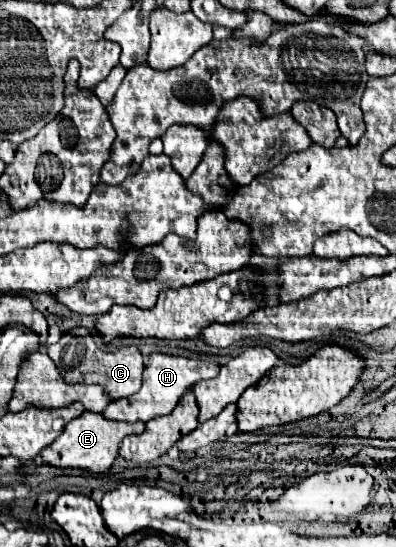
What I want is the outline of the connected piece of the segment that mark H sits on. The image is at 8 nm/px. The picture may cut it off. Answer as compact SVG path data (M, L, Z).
M154 353L154 355L150 355L148 365L144 369L142 389L134 397L110 403L102 411L102 417L112 419L112 421L144 421L146 423L146 421L150 421L154 417L172 413L174 405L178 405L178 401L182 399L182 395L186 393L188 387L192 387L198 381L212 379L214 375L218 375L218 365L214 365L212 361L186 359L186 357L172 357L172 355Z

